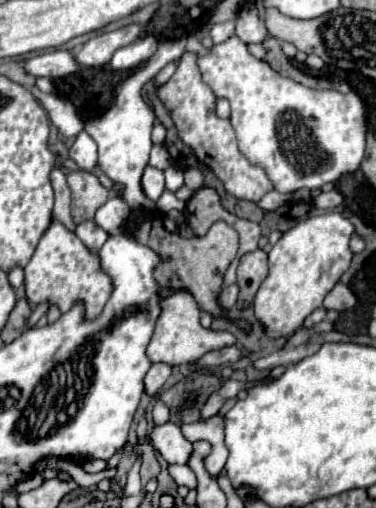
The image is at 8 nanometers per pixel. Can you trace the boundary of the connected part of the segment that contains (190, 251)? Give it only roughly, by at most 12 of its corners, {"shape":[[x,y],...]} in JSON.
{"shape":[[145,215],[137,239],[169,259],[159,285],[187,289],[201,311],[223,317],[223,273],[237,231],[217,221],[185,241],[169,217]]}

